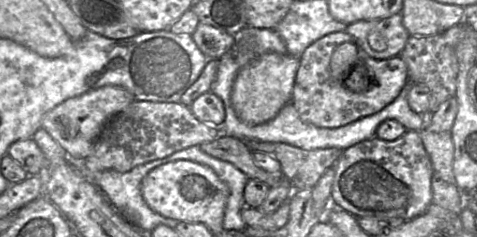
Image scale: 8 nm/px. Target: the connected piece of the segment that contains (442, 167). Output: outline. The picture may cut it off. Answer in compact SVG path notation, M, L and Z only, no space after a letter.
M425 127L420 131L420 136L434 171L446 181L455 183L453 174L454 144L451 132L437 133Z

